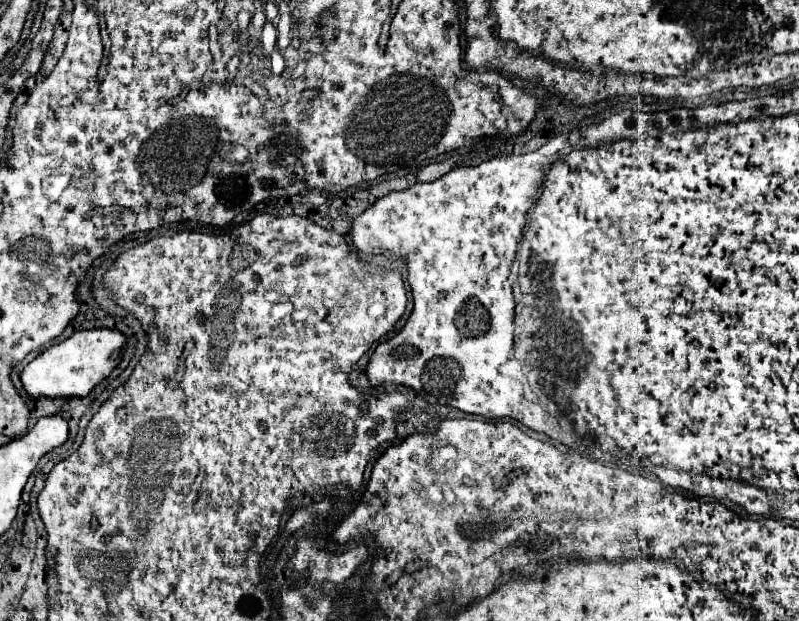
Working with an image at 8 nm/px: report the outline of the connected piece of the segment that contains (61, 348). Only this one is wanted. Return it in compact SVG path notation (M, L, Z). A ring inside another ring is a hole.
M115 328L79 330L67 340L49 346L33 362L29 362L21 372L21 382L33 398L41 396L83 398L119 366L125 346L127 346L127 336Z

